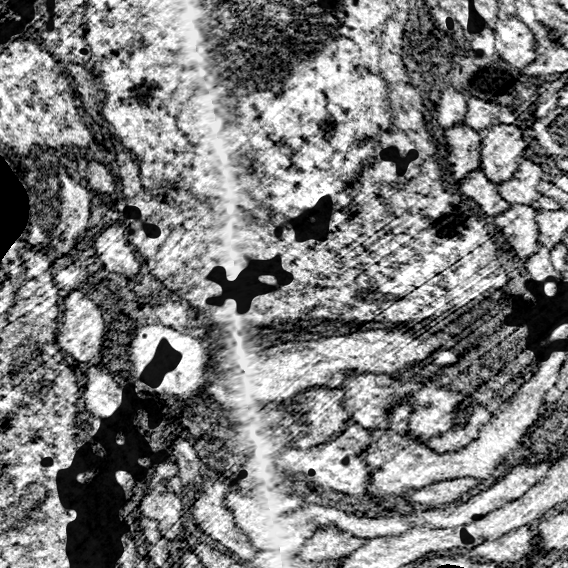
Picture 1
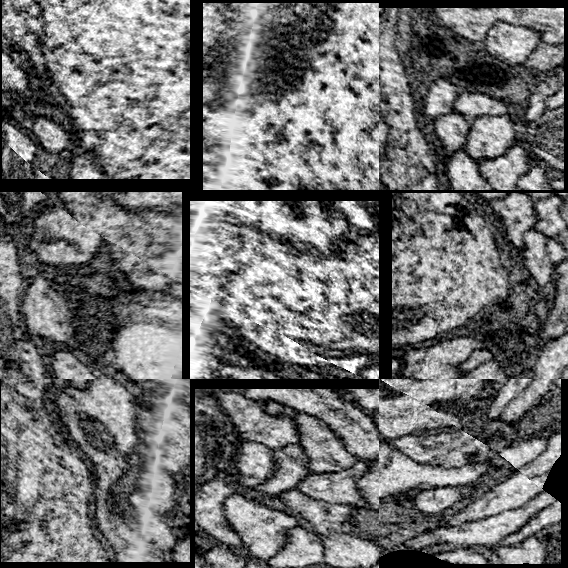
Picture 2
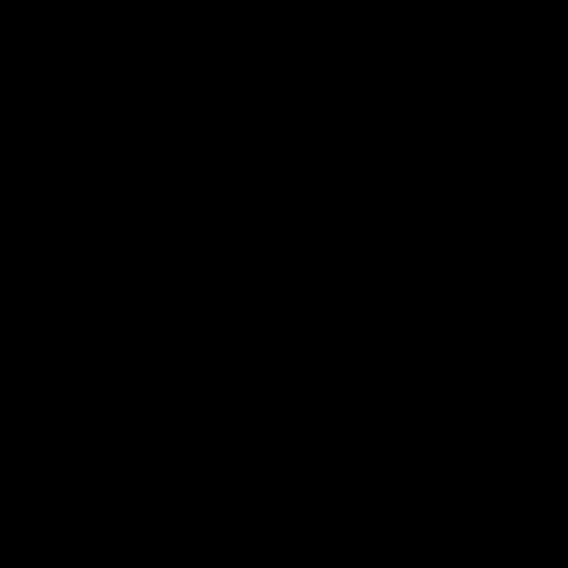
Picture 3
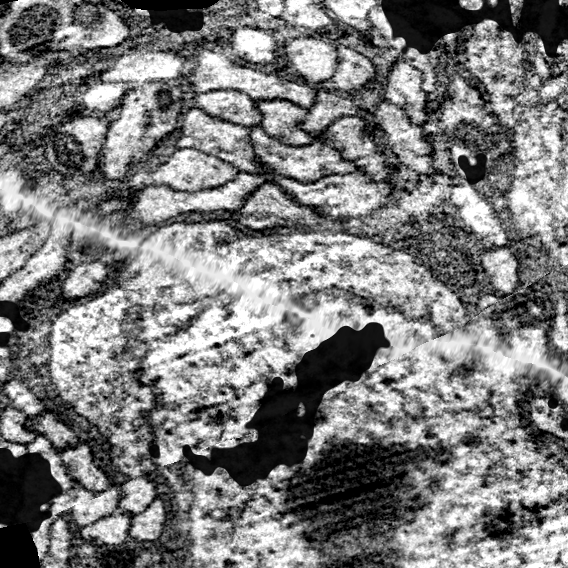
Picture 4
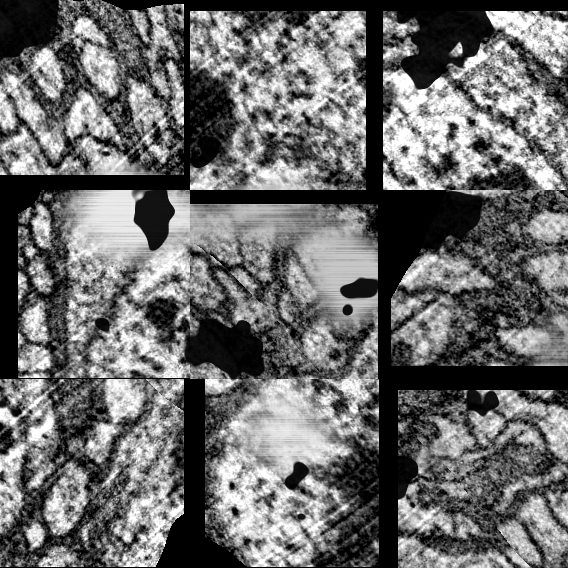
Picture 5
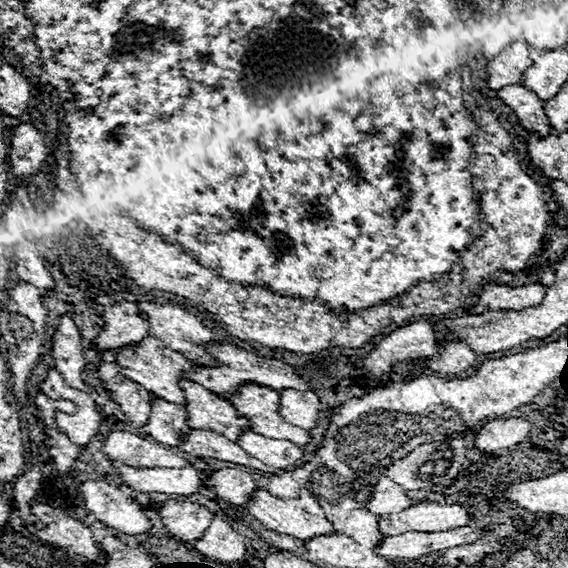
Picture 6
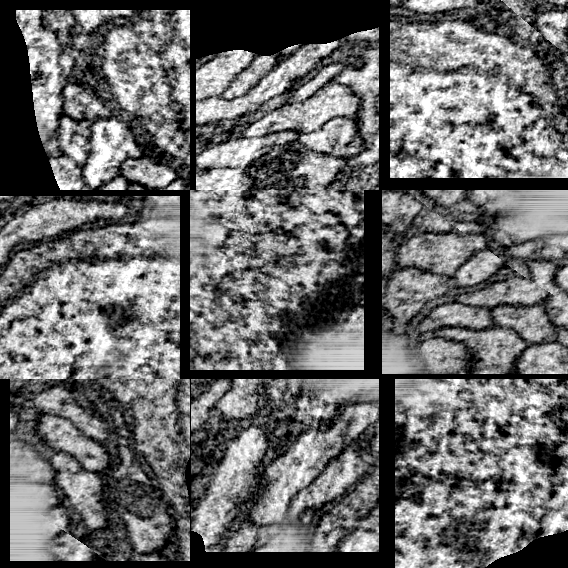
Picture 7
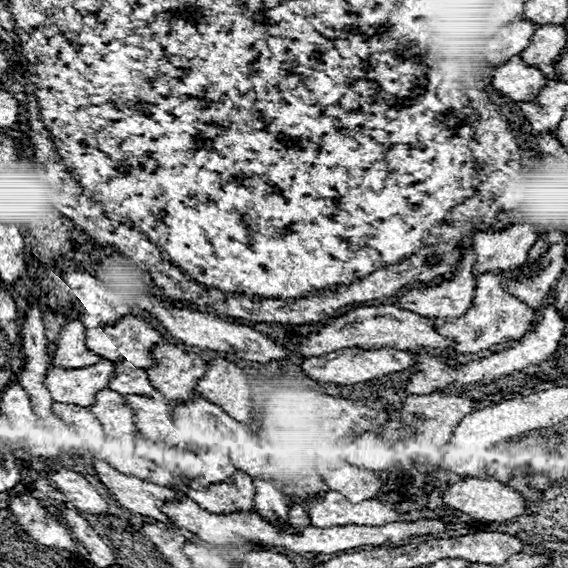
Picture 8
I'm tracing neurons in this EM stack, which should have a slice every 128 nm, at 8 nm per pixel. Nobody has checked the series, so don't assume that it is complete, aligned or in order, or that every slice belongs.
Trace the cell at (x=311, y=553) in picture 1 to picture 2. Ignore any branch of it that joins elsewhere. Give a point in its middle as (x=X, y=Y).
(x=341, y=550)

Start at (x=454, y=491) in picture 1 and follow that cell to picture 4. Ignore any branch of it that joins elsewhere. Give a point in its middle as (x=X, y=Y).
(x=103, y=96)

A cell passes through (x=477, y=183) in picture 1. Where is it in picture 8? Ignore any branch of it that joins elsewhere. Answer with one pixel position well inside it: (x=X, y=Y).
(x=522, y=84)

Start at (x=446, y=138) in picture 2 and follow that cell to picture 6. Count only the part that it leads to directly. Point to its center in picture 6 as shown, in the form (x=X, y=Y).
(x=510, y=67)

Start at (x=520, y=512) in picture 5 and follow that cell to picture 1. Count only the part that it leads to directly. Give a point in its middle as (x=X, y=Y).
(x=395, y=466)

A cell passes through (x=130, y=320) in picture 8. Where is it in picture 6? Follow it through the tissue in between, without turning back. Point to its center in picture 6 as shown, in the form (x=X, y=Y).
(x=235, y=366)

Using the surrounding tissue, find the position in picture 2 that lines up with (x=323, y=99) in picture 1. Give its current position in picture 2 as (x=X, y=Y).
(x=322, y=98)

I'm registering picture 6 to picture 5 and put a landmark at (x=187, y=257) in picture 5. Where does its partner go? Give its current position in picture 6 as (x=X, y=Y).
(x=411, y=252)

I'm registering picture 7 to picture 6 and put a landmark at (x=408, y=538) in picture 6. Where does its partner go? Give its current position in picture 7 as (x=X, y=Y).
(x=282, y=116)

